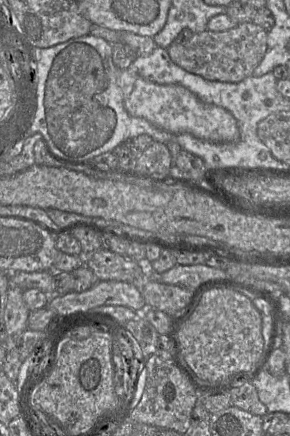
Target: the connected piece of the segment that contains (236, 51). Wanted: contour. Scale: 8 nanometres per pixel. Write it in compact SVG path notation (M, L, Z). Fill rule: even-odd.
M246 22L226 31L194 33L186 43L171 44L167 52L176 65L192 74L210 81L237 83L253 76L267 52L267 39L268 31L253 22Z

